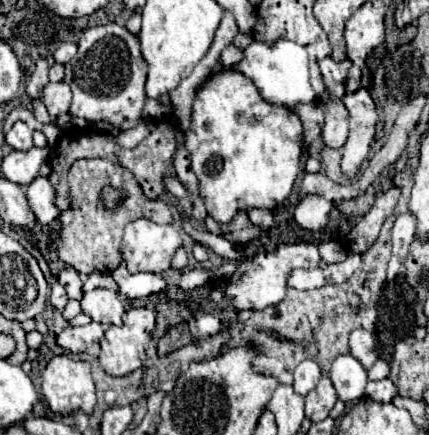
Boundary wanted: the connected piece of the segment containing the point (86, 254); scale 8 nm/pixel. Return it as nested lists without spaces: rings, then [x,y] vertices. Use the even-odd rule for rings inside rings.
[[[77,160],[69,170],[69,186],[71,186],[71,208],[61,212],[61,236],[57,242],[57,254],[59,258],[73,266],[79,274],[93,274],[93,272],[107,272],[119,268],[121,264],[121,240],[123,230],[129,222],[137,218],[147,218],[155,224],[171,224],[173,214],[171,208],[163,200],[147,200],[135,184],[135,176],[127,172],[125,168],[119,168],[117,164],[111,164],[109,160]],[[105,186],[113,186],[123,192],[123,198],[117,206],[117,210],[109,210],[101,206],[101,190]]]

